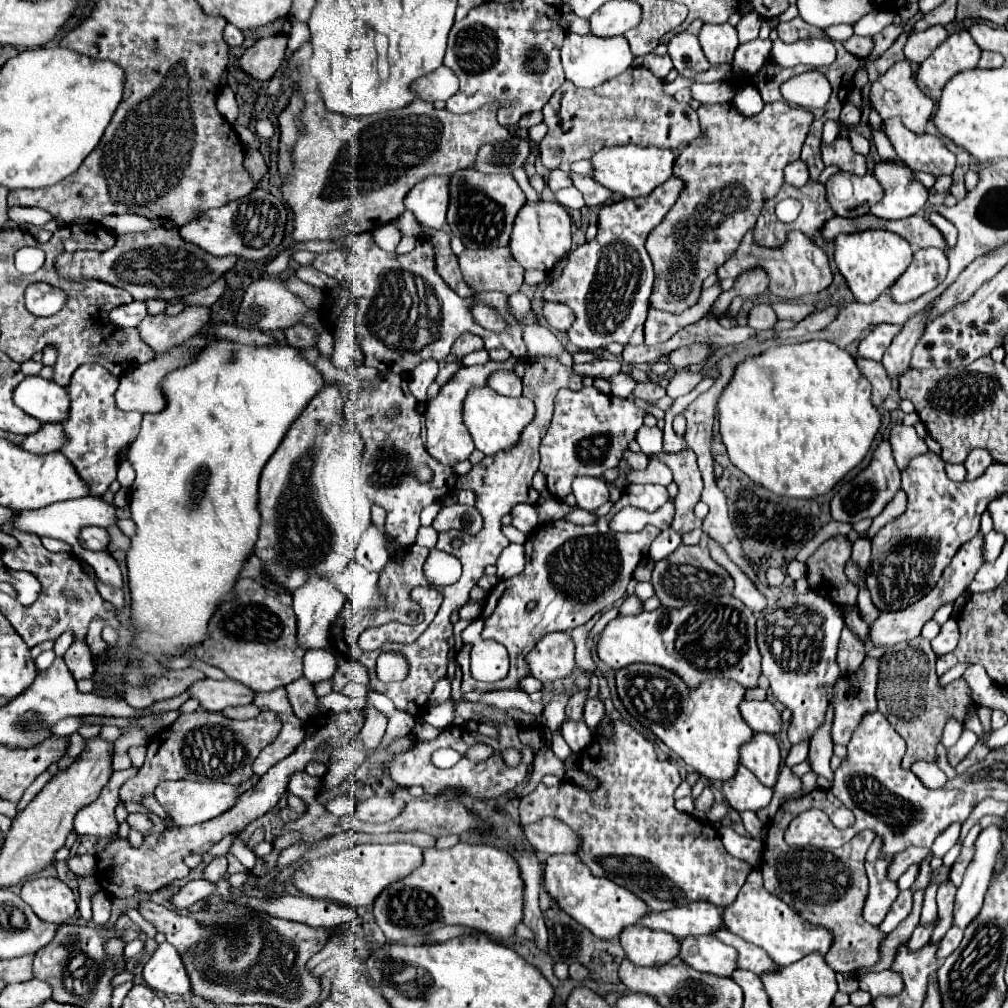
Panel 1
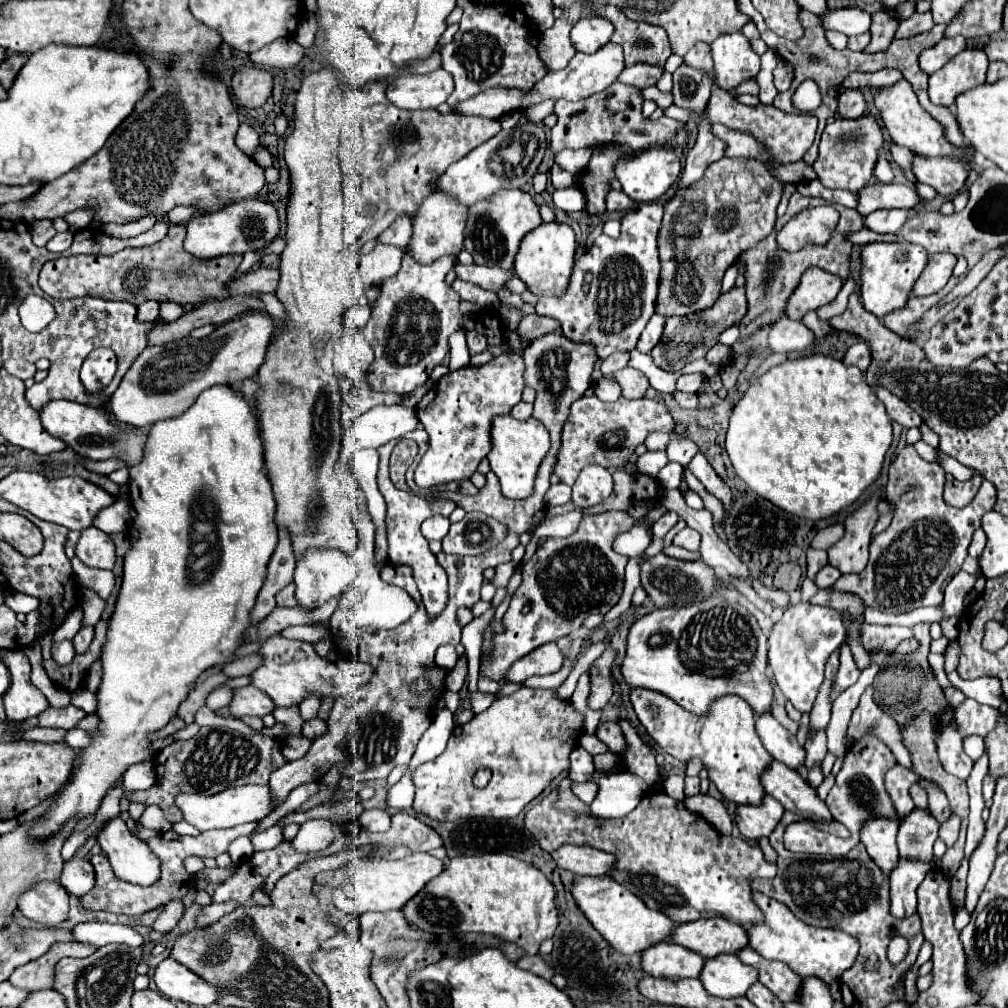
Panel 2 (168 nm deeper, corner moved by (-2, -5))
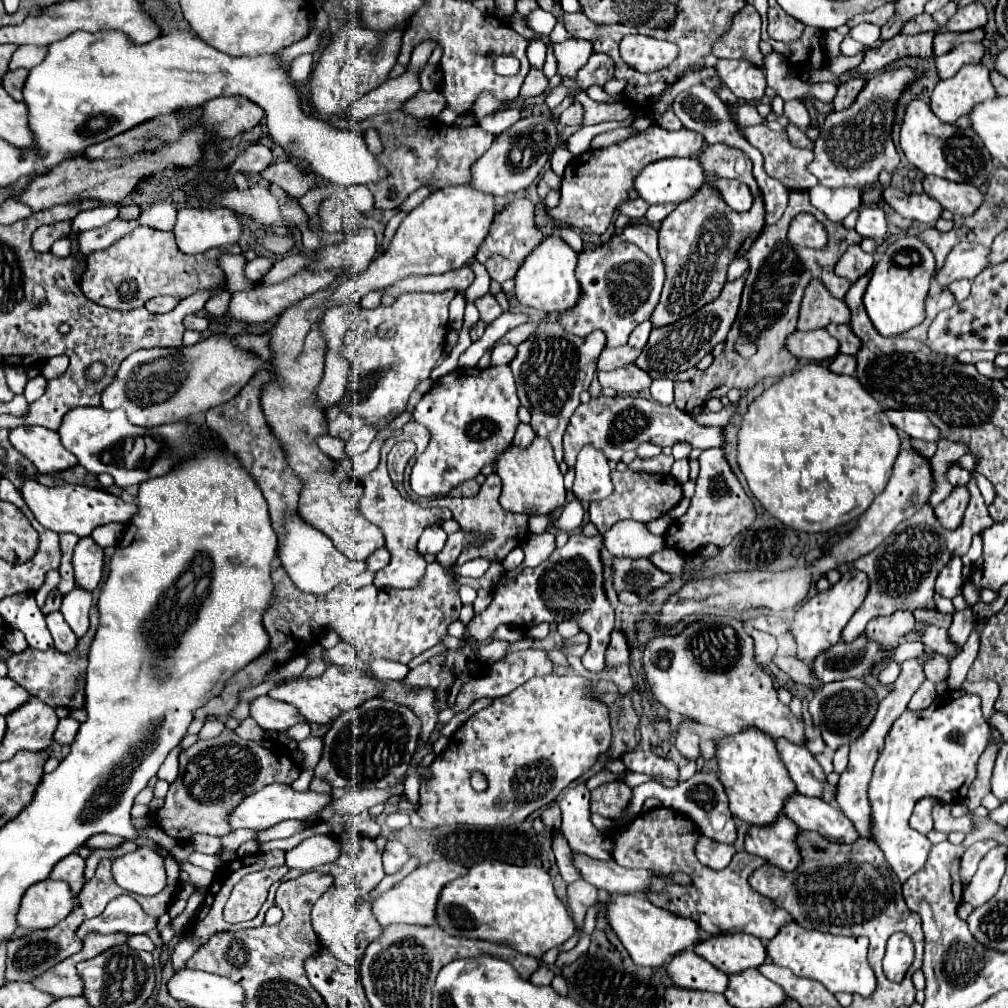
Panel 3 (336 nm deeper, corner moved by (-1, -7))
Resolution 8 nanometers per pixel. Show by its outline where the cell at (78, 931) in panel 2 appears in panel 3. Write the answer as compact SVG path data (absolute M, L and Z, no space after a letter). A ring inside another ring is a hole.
M130 936L128 938L128 946L134 948L134 950L146 950L146 952L152 952L156 948L156 944L148 938L148 936Z

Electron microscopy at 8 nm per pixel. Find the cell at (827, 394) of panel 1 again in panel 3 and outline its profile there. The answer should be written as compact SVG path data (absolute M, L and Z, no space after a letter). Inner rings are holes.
M820 364L802 366L796 372L786 374L782 380L778 380L770 388L766 388L762 392L762 396L756 398L748 406L748 412L744 414L744 420L742 420L742 428L738 432L738 464L740 464L742 474L746 476L746 482L752 490L752 494L782 524L790 526L792 530L810 532L810 534L836 530L836 528L848 524L850 520L856 520L862 512L866 512L868 506L872 504L872 500L886 488L886 484L892 476L892 468L894 468L898 452L900 452L900 438L896 434L896 428L890 424L884 408L862 388L862 384L858 384L858 380L854 376L834 376L834 372L830 372L826 366L820 366Z

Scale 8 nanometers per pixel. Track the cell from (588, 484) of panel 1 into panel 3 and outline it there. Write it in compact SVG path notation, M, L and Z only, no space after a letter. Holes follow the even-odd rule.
M584 446L576 458L576 480L574 480L574 494L584 504L590 500L602 500L610 496L610 468L606 456L596 450L594 446Z

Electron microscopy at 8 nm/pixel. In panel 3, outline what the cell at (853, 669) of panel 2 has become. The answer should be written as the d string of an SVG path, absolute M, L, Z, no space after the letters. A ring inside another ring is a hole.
M970 480L966 484L970 492L970 502L962 520L962 526L954 532L946 532L938 520L934 520L934 510L926 504L922 510L918 510L910 520L904 520L874 552L862 556L862 560L856 562L856 568L866 572L870 578L870 590L868 596L858 608L858 612L852 616L848 626L842 632L842 640L854 640L860 632L864 632L868 620L876 616L888 616L896 610L916 610L916 608L934 608L934 582L938 578L938 572L952 556L964 556L970 548L972 536L980 534L988 526L994 524L994 520L988 514L988 508L982 500L980 490L976 488L976 482Z

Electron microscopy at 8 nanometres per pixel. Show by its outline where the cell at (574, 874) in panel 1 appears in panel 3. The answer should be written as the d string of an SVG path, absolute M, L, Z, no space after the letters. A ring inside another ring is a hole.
M608 896L606 918L612 930L618 934L624 948L628 950L630 958L638 966L662 968L666 966L666 960L676 956L678 952L702 942L700 926L694 920L676 916L670 910L662 910L644 896L614 896L614 898Z

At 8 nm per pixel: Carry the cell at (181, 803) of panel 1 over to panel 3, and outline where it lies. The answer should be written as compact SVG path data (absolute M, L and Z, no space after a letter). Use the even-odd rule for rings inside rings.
M270 784L262 790L258 790L254 796L248 796L230 816L230 826L236 828L248 828L248 830L268 830L278 822L284 820L308 820L310 816L322 812L334 798L330 794L320 794L320 792L312 792L312 790L304 790L298 792L288 784Z

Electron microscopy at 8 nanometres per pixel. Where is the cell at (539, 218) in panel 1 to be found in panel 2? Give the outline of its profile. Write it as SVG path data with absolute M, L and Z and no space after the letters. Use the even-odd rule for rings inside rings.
M549 222L531 230L515 256L515 272L527 284L527 288L537 296L559 296L567 290L567 282L573 270L575 256L575 232L565 222Z

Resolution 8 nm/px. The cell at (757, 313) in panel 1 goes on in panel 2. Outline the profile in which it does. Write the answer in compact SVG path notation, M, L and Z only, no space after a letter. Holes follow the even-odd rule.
M781 318L769 326L769 348L773 352L791 352L807 348L815 336L797 320Z

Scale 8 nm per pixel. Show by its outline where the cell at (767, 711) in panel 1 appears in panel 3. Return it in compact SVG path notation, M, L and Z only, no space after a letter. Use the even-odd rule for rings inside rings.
M776 740L776 748L790 772L790 778L796 782L798 792L804 796L822 798L826 774L814 756L806 748L790 744L788 740Z

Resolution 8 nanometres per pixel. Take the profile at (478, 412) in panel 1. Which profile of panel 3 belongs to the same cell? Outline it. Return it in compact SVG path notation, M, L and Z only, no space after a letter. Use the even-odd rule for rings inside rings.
M534 438L526 452L518 452L516 446L510 446L498 460L496 460L496 474L502 478L502 508L510 512L524 512L524 514L552 514L556 508L566 504L566 488L562 482L562 472L558 462L554 460L554 452L548 440Z

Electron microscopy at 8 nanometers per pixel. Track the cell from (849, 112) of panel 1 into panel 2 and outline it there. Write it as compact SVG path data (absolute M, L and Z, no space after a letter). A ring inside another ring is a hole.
M843 90L839 94L839 114L841 118L861 118L865 114L865 100L861 90Z

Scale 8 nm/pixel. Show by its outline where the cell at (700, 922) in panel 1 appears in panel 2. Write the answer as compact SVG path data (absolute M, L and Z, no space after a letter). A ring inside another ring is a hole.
M721 916L679 924L669 938L671 942L701 954L703 958L711 958L715 954L735 954L747 946L747 932L743 926Z

